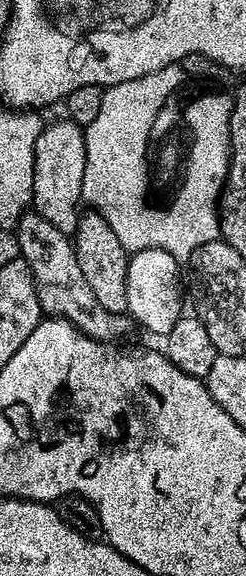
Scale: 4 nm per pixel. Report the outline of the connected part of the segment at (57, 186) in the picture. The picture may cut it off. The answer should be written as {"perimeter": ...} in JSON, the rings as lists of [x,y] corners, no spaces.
{"perimeter":[[[63,117],[63,119],[58,119],[55,123],[47,122],[43,126],[40,137],[36,137],[36,145],[34,146],[34,180],[32,181],[32,211],[33,214],[44,217],[44,221],[50,222],[52,225],[56,225],[56,229],[60,229],[60,233],[64,233],[68,236],[73,236],[74,230],[78,228],[78,217],[80,214],[80,208],[78,208],[78,203],[83,202],[82,198],[82,186],[84,185],[84,165],[86,164],[86,132],[81,126],[74,122],[73,119],[69,117]]]}

